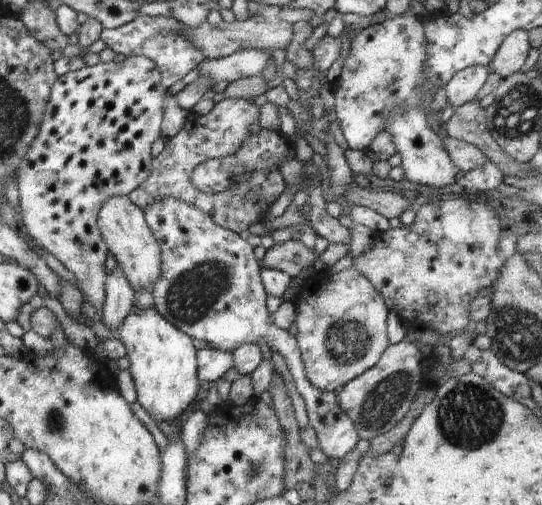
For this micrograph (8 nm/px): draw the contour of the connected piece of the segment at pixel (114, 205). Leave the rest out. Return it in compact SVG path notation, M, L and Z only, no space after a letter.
M114 196L107 199L98 210L98 227L108 252L115 257L133 290L152 292L161 274L162 254L158 240L155 240L145 220L144 212L128 196Z

